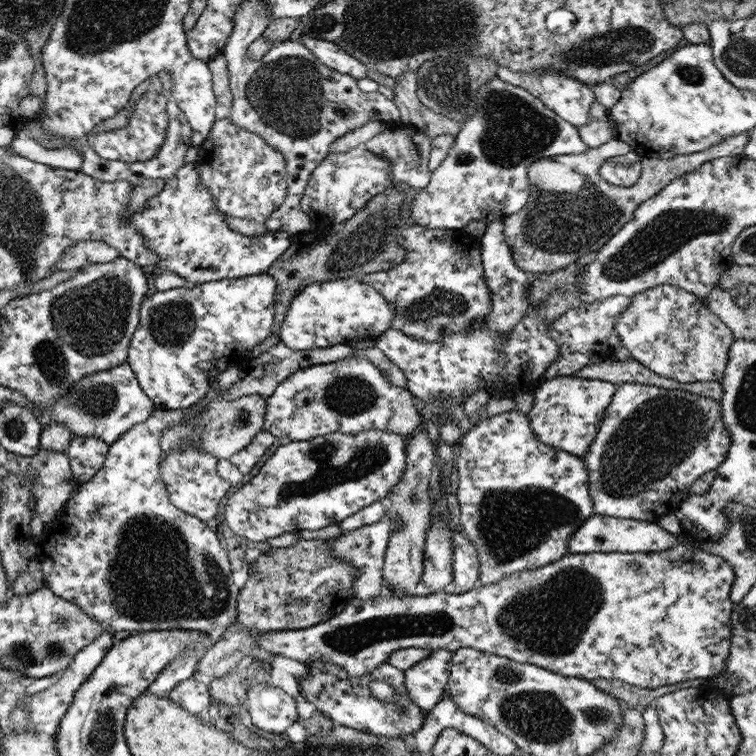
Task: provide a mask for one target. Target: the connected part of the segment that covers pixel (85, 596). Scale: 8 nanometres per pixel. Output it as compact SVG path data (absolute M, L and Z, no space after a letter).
M239 366L228 367L213 380L211 387L201 398L200 402L194 403L191 407L173 411L169 411L168 409L155 409L144 422L136 424L136 426L127 430L127 433L121 434L118 440L115 440L109 446L109 452L102 468L90 480L79 485L77 495L68 501L68 505L66 505L64 510L58 513L58 516L51 524L45 524L40 536L35 537L37 553L33 556L33 559L41 564L43 573L45 574L46 586L55 595L63 598L65 601L70 601L78 605L88 616L95 618L99 623L108 624L108 626L112 626L114 630L124 631L126 633L132 630L146 632L150 630L180 629L200 630L208 634L219 635L226 629L229 629L229 626L237 621L237 598L239 589L234 585L232 580L229 552L204 521L180 510L179 507L172 504L169 499L168 491L166 490L165 482L161 477L161 470L159 469L162 453L158 440L160 440L160 436L162 436L164 432L176 426L176 424L180 424L185 418L197 416L197 414L201 412L201 408L203 408L201 404L210 402L217 395L217 390L229 389L238 379Z

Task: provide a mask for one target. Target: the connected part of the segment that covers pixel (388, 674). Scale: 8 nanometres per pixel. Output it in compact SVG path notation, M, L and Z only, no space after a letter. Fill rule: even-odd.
M308 662L308 667L312 669L310 675L302 676L299 682L304 698L316 706L316 710L324 716L331 718L334 724L388 739L402 738L409 741L414 739L415 734L422 728L422 724L426 722L425 716L428 711L421 710L408 697L408 691L404 685L404 671L396 669L396 666L388 662L380 666L378 670L372 670L372 674L366 674L360 678L350 677L344 666L336 666L330 662ZM376 680L384 680L390 687L399 689L401 692L388 696L386 702L378 701L370 693L369 688L369 684Z

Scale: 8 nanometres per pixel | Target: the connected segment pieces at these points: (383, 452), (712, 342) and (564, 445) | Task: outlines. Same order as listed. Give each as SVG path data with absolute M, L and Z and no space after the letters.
M371 428L358 434L332 432L310 440L284 442L253 478L226 498L224 525L230 527L234 534L252 542L264 542L284 532L296 533L339 525L365 506L384 501L387 492L397 485L405 471L405 440L406 436Z
M658 285L629 297L630 304L616 318L614 331L619 336L620 345L654 374L676 380L676 382L719 381L725 373L729 361L729 348L735 340L733 332L723 324L707 307L706 298L699 297L679 286Z
M574 376L544 380L534 391L534 402L528 413L537 439L548 446L582 457L593 442L617 387L602 379Z

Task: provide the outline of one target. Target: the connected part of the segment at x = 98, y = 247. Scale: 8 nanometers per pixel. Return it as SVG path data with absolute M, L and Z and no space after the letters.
M81 241L70 249L66 247L64 257L57 262L53 272L82 268L87 264L106 264L107 262L114 262L120 256L121 254L116 248L104 242Z

